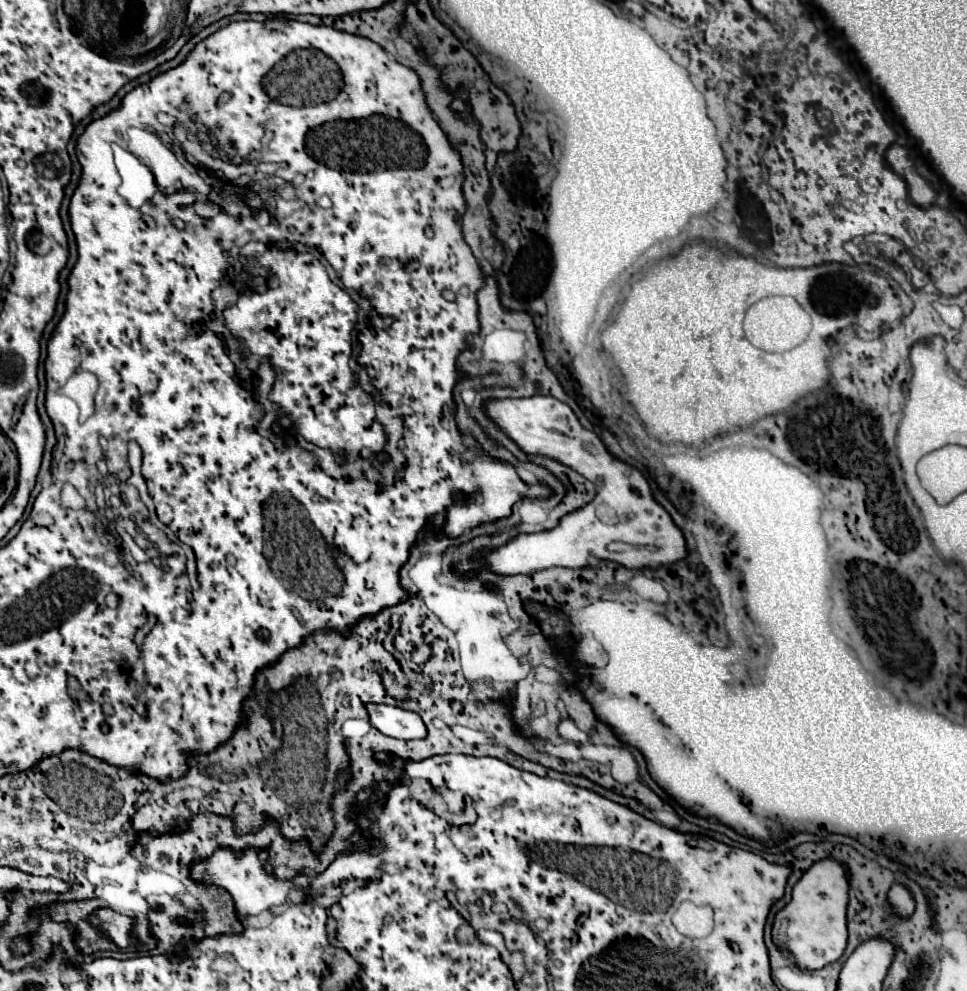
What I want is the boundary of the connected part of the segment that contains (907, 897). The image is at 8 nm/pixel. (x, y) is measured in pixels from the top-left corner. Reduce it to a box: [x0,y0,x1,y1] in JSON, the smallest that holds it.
[888,883,916,919]

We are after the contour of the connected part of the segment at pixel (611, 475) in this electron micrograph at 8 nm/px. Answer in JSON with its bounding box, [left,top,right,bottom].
[486,395,688,575]

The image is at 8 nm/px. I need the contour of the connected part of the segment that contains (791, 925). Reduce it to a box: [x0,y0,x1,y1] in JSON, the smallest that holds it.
[772,859,850,969]

